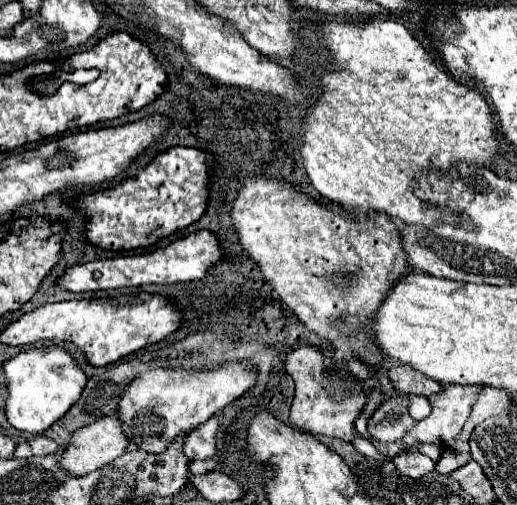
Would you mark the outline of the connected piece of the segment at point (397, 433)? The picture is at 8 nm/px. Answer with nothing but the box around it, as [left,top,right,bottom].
[368,414,416,442]

